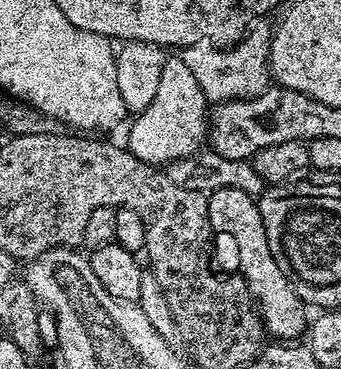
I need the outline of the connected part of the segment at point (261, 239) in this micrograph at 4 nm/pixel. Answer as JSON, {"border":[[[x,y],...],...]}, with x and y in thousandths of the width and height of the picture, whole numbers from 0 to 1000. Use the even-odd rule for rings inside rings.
{"border":[[[686,507],[622,518],[610,534],[619,626],[630,637],[666,634],[686,653],[686,667],[698,675],[695,729],[727,770],[733,799],[742,802],[757,848],[768,856],[777,902],[789,913],[795,905],[804,921],[883,919],[874,913],[883,905],[889,913],[903,894],[900,832],[833,748],[833,737],[821,737],[821,715],[809,715],[798,672],[786,672],[786,640],[774,640],[774,607],[762,596],[751,537]]]}

